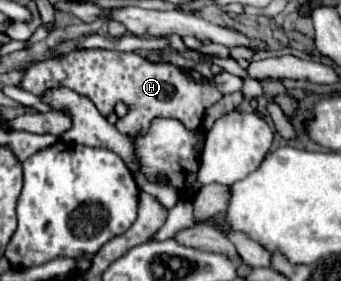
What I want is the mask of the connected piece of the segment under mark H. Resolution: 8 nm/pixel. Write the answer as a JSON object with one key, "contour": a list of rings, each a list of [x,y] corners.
{"contour":[[[80,49],[58,59],[42,61],[30,67],[22,81],[20,89],[30,91],[38,97],[44,95],[46,89],[68,87],[74,89],[78,95],[88,97],[102,115],[114,113],[118,101],[122,101],[130,111],[126,117],[121,117],[115,127],[124,134],[131,136],[145,135],[150,129],[152,119],[178,119],[188,131],[200,127],[202,117],[208,107],[222,99],[220,89],[214,83],[214,75],[208,61],[200,61],[194,71],[198,71],[204,79],[194,81],[188,73],[172,63],[152,63],[138,53],[126,51],[106,51],[106,49]]]}

